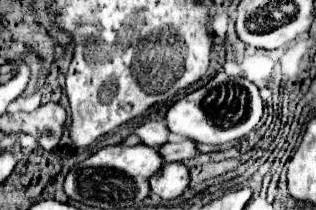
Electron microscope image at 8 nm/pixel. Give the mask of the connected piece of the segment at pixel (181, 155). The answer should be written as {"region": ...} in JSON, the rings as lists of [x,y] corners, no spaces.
{"region":[[[191,139],[171,141],[171,143],[165,143],[165,145],[159,149],[159,155],[161,155],[165,161],[187,161],[187,159],[197,157],[197,155],[199,155],[199,149],[197,149],[195,141],[191,141]]]}

